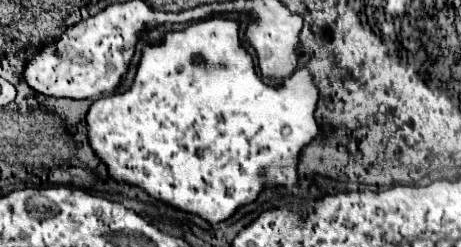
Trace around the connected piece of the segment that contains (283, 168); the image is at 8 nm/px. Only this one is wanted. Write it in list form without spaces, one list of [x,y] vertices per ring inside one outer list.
[[[210,16],[198,22],[192,22],[188,28],[184,30],[174,30],[174,32],[166,32],[164,38],[158,44],[148,44],[142,48],[142,58],[136,66],[136,76],[134,76],[134,84],[120,94],[112,94],[112,96],[104,96],[98,98],[96,102],[92,102],[92,106],[88,108],[86,114],[86,126],[88,126],[88,144],[94,150],[94,154],[98,156],[100,162],[106,164],[108,168],[108,176],[120,184],[128,184],[128,186],[136,186],[140,190],[144,190],[148,196],[176,208],[188,214],[196,214],[202,220],[206,220],[208,224],[218,224],[228,220],[240,206],[252,204],[266,188],[290,188],[290,190],[298,190],[300,182],[298,182],[298,162],[300,162],[300,152],[314,140],[322,140],[322,136],[326,134],[326,130],[334,132],[334,126],[322,126],[316,118],[314,112],[318,108],[318,100],[320,100],[320,90],[314,82],[314,76],[310,72],[310,68],[306,64],[302,64],[294,76],[286,78],[280,84],[266,84],[254,68],[254,60],[252,56],[246,52],[246,48],[242,48],[240,42],[240,20],[232,20],[232,18],[220,18],[220,16]]]

